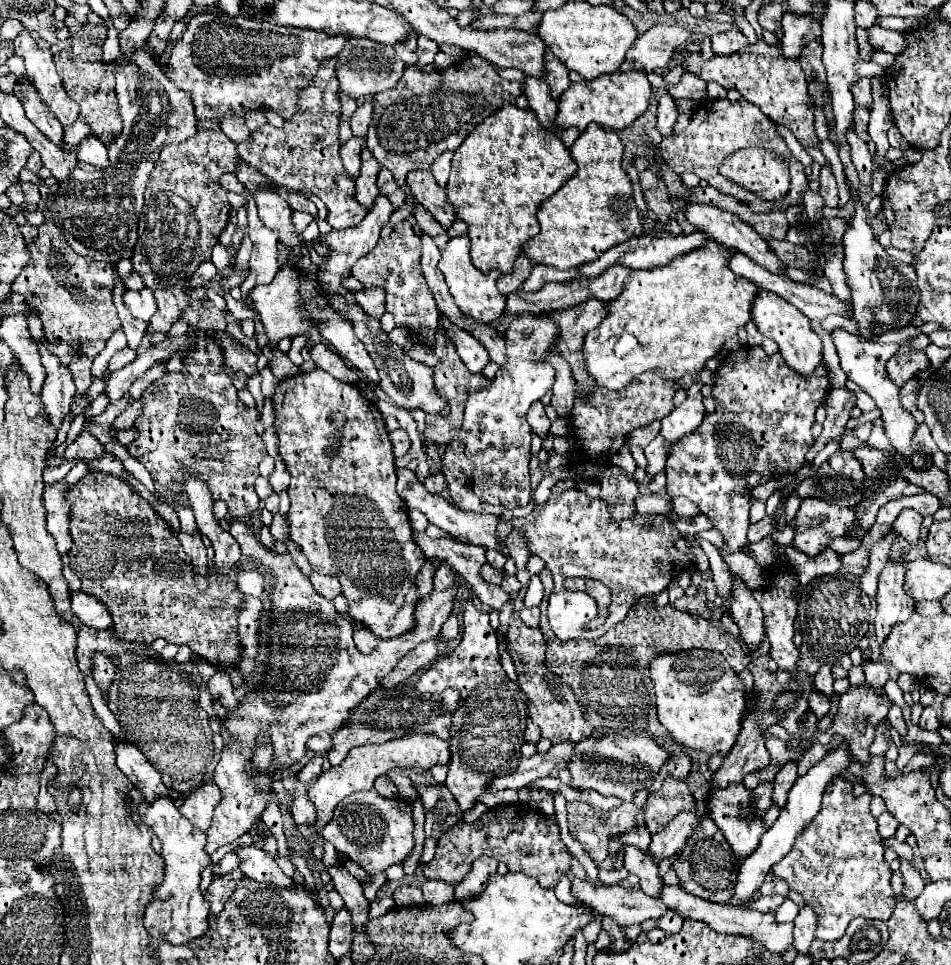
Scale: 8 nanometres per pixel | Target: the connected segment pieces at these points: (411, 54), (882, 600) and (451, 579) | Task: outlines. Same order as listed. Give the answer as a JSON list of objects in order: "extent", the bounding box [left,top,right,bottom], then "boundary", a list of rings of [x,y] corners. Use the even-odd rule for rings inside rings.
[{"extent":[395,34,417,64],"boundary":[[[417,34],[409,36],[409,40],[403,40],[401,44],[395,44],[397,56],[399,56],[405,64],[411,64],[411,62],[417,60],[417,58],[415,58],[415,46],[417,46],[415,42],[417,42]]]},{"extent":[875,560,915,644],"boundary":[[[889,560],[883,572],[879,574],[879,590],[877,590],[877,618],[875,618],[875,634],[881,644],[885,636],[889,636],[893,624],[905,622],[913,610],[915,602],[903,590],[903,566],[899,560]]]},{"extent":[433,564,457,590],"boundary":[[[441,564],[437,568],[437,572],[435,572],[433,582],[435,582],[435,590],[449,590],[449,588],[455,586],[457,574],[455,574],[455,570],[449,564]]]}]

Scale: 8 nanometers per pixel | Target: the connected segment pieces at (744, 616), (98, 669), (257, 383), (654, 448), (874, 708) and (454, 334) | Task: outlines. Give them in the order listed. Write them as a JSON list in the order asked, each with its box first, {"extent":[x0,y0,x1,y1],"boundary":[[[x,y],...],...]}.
[{"extent":[731,574,765,650],"boundary":[[[733,574],[733,602],[731,602],[731,616],[737,622],[743,640],[747,642],[749,650],[755,650],[761,642],[765,628],[761,620],[761,606],[753,598],[753,590],[743,582],[743,578]]]},{"extent":[91,652,117,700],"boundary":[[[93,652],[91,672],[93,672],[93,680],[97,682],[99,690],[103,692],[103,698],[107,700],[107,692],[111,688],[111,682],[115,678],[115,674],[117,674],[117,662],[109,660],[109,656],[105,656],[101,652]]]},{"extent":[247,374,265,414],"boundary":[[[255,374],[255,376],[253,376],[249,382],[247,382],[247,388],[249,388],[249,392],[253,394],[256,409],[258,410],[259,414],[261,414],[265,399],[261,392],[261,376],[259,376],[259,374]]]},{"extent":[645,436,671,480],"boundary":[[[655,436],[647,446],[645,446],[645,456],[647,456],[647,480],[653,480],[655,474],[659,474],[665,468],[665,460],[671,452],[671,446],[665,444],[661,436]]]},{"extent":[833,686,891,764],"boundary":[[[849,686],[849,690],[845,694],[841,694],[839,698],[839,712],[845,712],[845,716],[837,716],[833,720],[833,730],[837,734],[841,734],[849,748],[851,748],[851,754],[855,760],[859,760],[861,764],[867,764],[869,762],[869,746],[873,742],[873,736],[875,736],[875,728],[879,726],[879,722],[887,716],[887,710],[891,706],[891,700],[885,698],[885,696],[877,696],[871,688],[867,686]]]},{"extent":[439,314,489,372],"boundary":[[[439,314],[439,326],[445,328],[445,336],[453,340],[457,354],[465,362],[469,372],[481,372],[483,366],[489,362],[489,354],[485,352],[485,348],[469,332],[457,328],[451,320],[447,320],[445,314]]]}]

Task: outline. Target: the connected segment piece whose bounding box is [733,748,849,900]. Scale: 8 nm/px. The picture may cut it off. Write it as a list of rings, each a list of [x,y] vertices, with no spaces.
[[[839,748],[837,752],[833,752],[831,756],[825,756],[819,764],[815,764],[805,776],[797,778],[797,782],[793,784],[793,788],[789,790],[789,798],[787,804],[781,810],[781,816],[777,818],[777,822],[769,828],[769,832],[763,834],[759,848],[741,862],[739,874],[737,874],[737,884],[733,890],[733,898],[737,900],[749,900],[753,898],[753,894],[761,888],[761,884],[765,882],[765,876],[769,874],[771,866],[775,862],[779,862],[795,844],[797,834],[803,830],[803,826],[817,814],[817,810],[821,808],[821,798],[823,798],[823,790],[827,786],[827,782],[831,782],[835,776],[839,776],[841,772],[845,772],[845,766],[849,764],[849,756],[845,752],[845,748]]]

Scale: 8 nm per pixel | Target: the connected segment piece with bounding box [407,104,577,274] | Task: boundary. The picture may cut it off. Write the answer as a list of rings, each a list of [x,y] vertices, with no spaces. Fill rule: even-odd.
[[[503,104],[499,112],[485,118],[455,150],[447,188],[441,188],[429,170],[411,172],[407,186],[415,200],[423,204],[443,228],[449,228],[456,218],[469,224],[471,260],[477,270],[485,274],[489,270],[509,274],[515,258],[521,254],[521,244],[539,232],[535,216],[541,202],[549,196],[543,188],[551,186],[555,194],[575,172],[577,164],[563,140],[545,130],[531,108],[523,110],[513,104]]]

